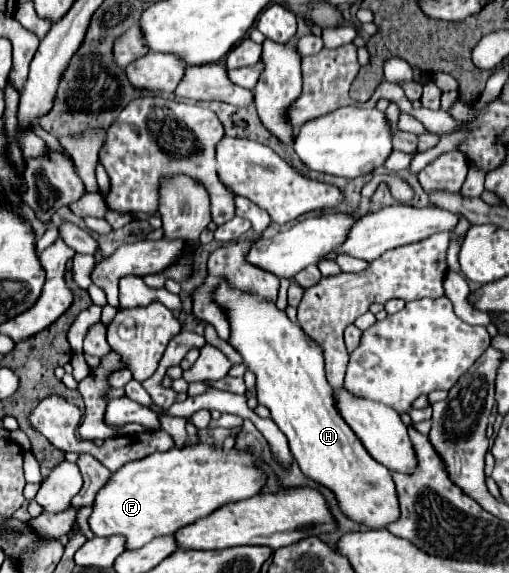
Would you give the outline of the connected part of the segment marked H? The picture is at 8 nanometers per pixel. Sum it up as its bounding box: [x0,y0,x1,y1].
[212,279,400,529]

